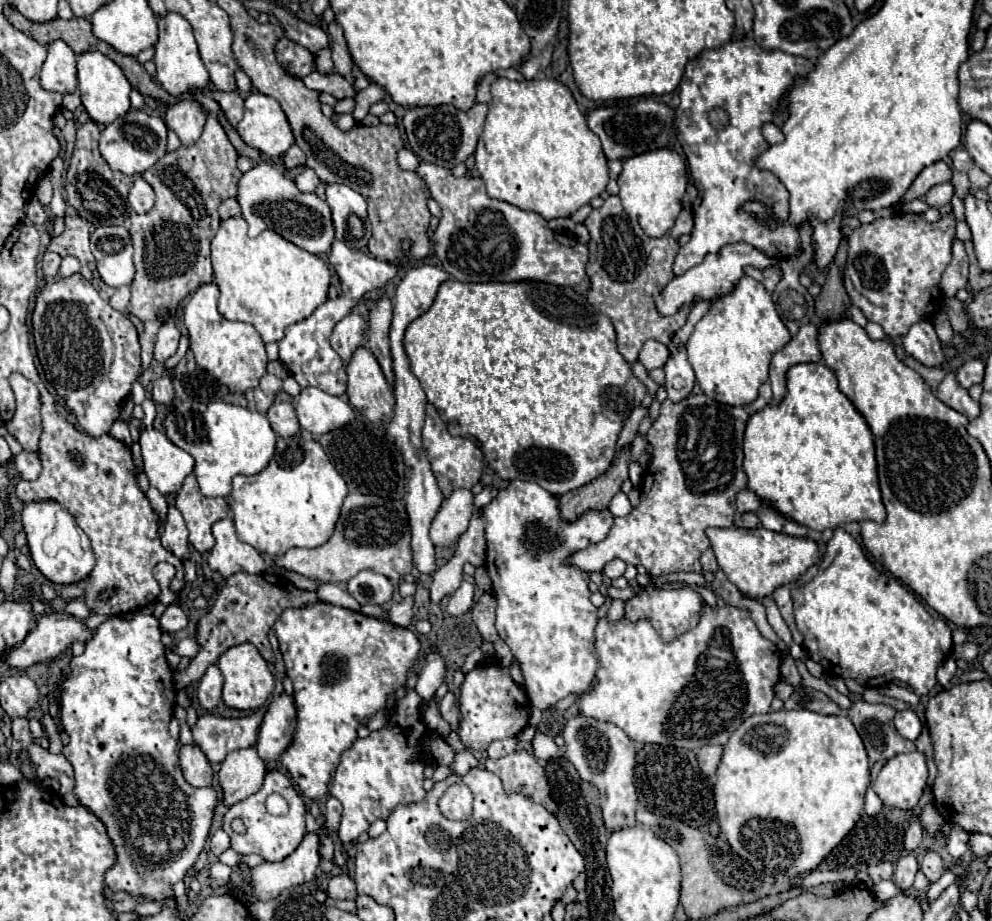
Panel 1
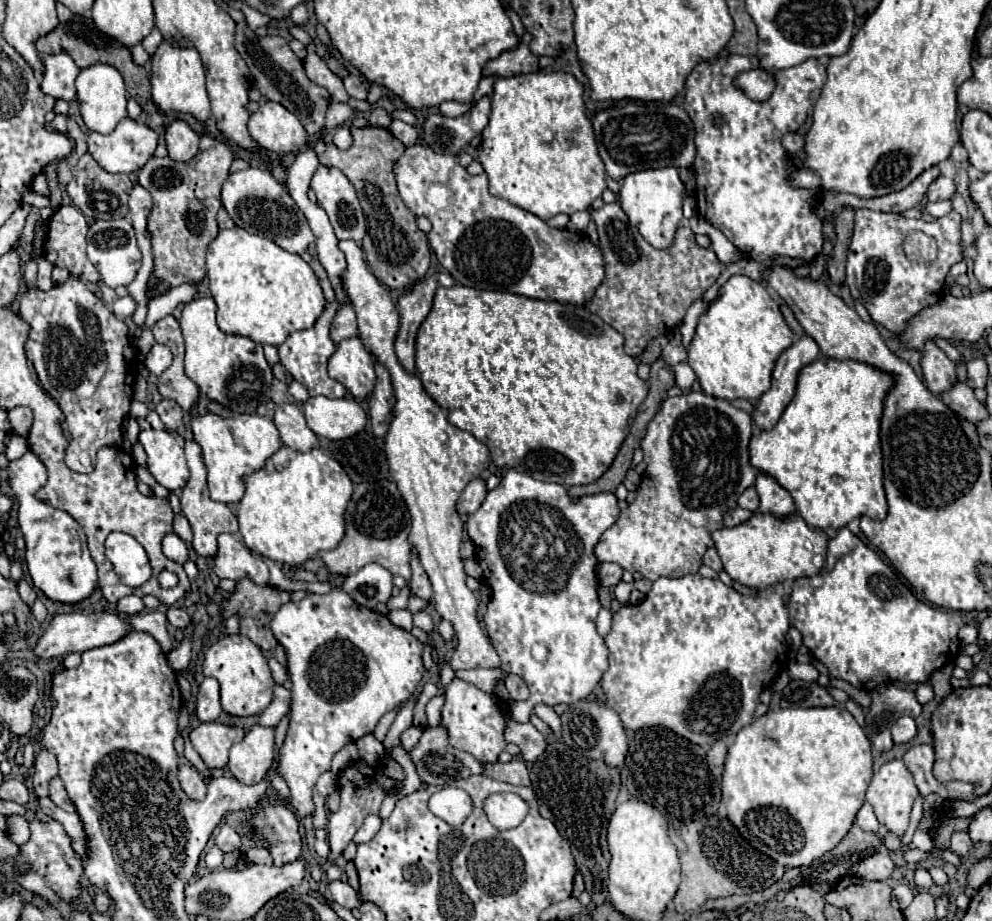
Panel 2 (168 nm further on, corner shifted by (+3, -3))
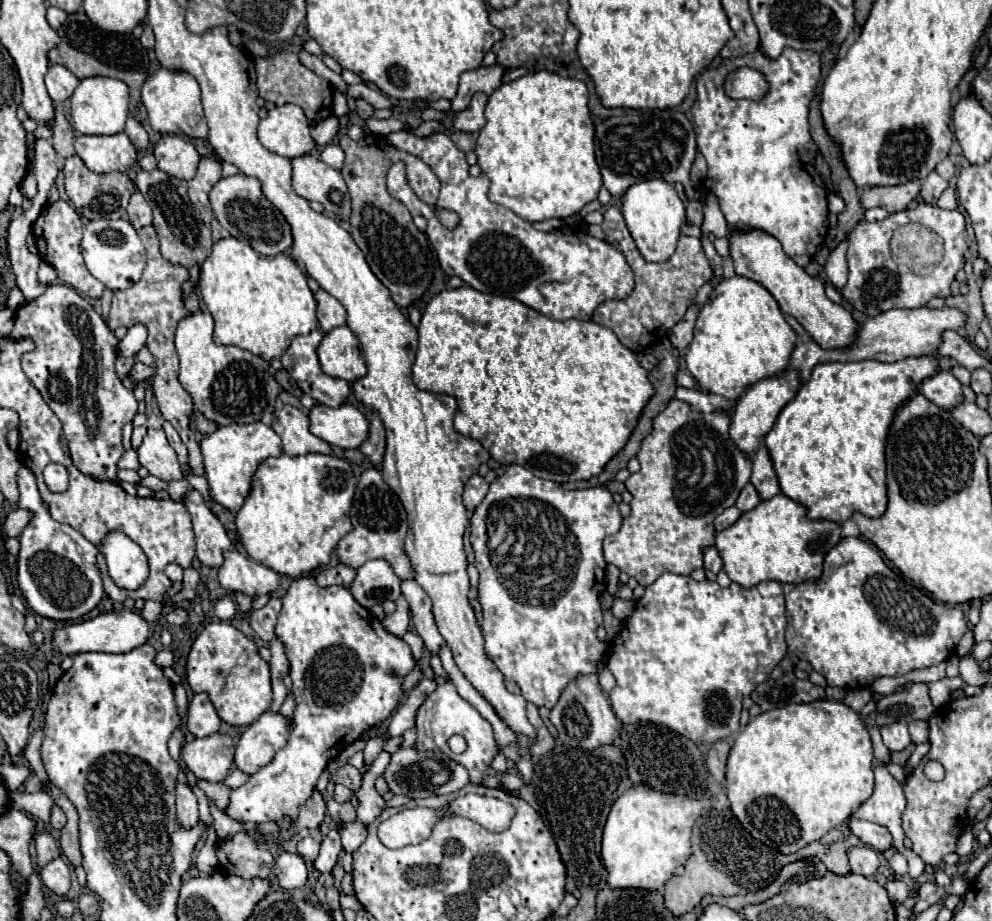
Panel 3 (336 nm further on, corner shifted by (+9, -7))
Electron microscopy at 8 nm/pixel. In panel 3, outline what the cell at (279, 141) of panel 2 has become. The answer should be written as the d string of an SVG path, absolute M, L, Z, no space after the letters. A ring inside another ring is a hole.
M292 103L268 111L268 117L260 121L258 139L268 151L288 159L318 149L310 135L310 121L306 119L302 107Z

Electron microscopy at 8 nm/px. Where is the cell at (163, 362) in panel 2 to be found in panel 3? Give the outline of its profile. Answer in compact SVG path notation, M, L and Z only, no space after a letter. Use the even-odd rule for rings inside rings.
M136 363L136 365L132 367L132 371L130 371L130 377L136 379L136 381L142 381L142 379L152 377L154 371L156 371L154 367L148 367L148 365L144 365L144 363Z

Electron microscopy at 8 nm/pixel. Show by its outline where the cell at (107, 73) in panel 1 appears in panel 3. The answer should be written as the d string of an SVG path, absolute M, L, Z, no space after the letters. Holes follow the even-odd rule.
M110 77L82 79L74 95L70 97L72 127L84 135L116 135L124 131L128 119L128 87Z

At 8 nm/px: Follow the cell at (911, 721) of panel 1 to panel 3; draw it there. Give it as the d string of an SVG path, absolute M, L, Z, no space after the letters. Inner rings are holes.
M892 723L892 725L884 725L880 727L882 733L882 741L890 751L902 751L906 749L912 741L910 741L910 733L908 727L902 723Z

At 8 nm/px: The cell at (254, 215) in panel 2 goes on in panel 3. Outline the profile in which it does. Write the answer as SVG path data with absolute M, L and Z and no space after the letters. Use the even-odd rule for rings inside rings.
M232 175L220 179L210 191L210 205L214 207L220 225L236 239L248 241L260 255L278 255L292 245L292 233L280 211L262 195L260 181L246 175Z

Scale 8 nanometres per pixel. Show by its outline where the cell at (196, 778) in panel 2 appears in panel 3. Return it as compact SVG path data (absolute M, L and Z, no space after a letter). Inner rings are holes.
M188 783L176 785L176 821L180 829L192 829L198 825L198 799Z

